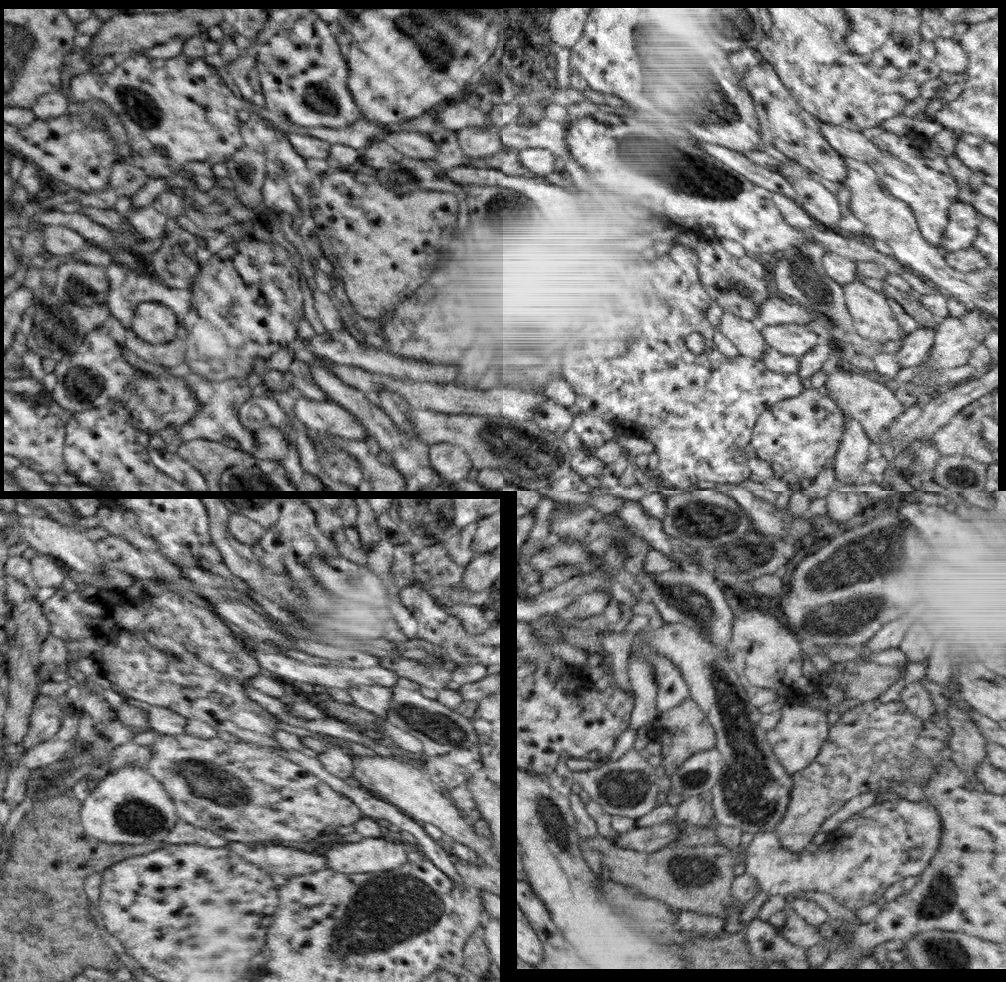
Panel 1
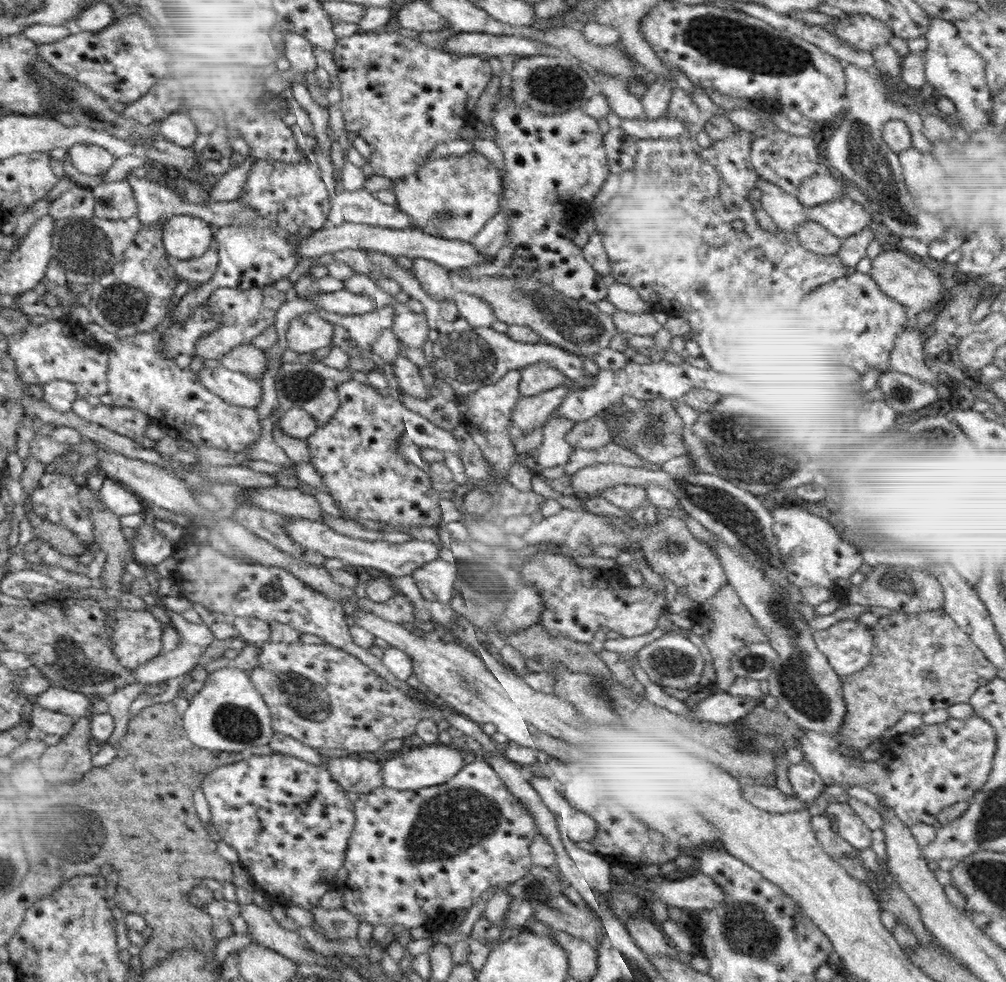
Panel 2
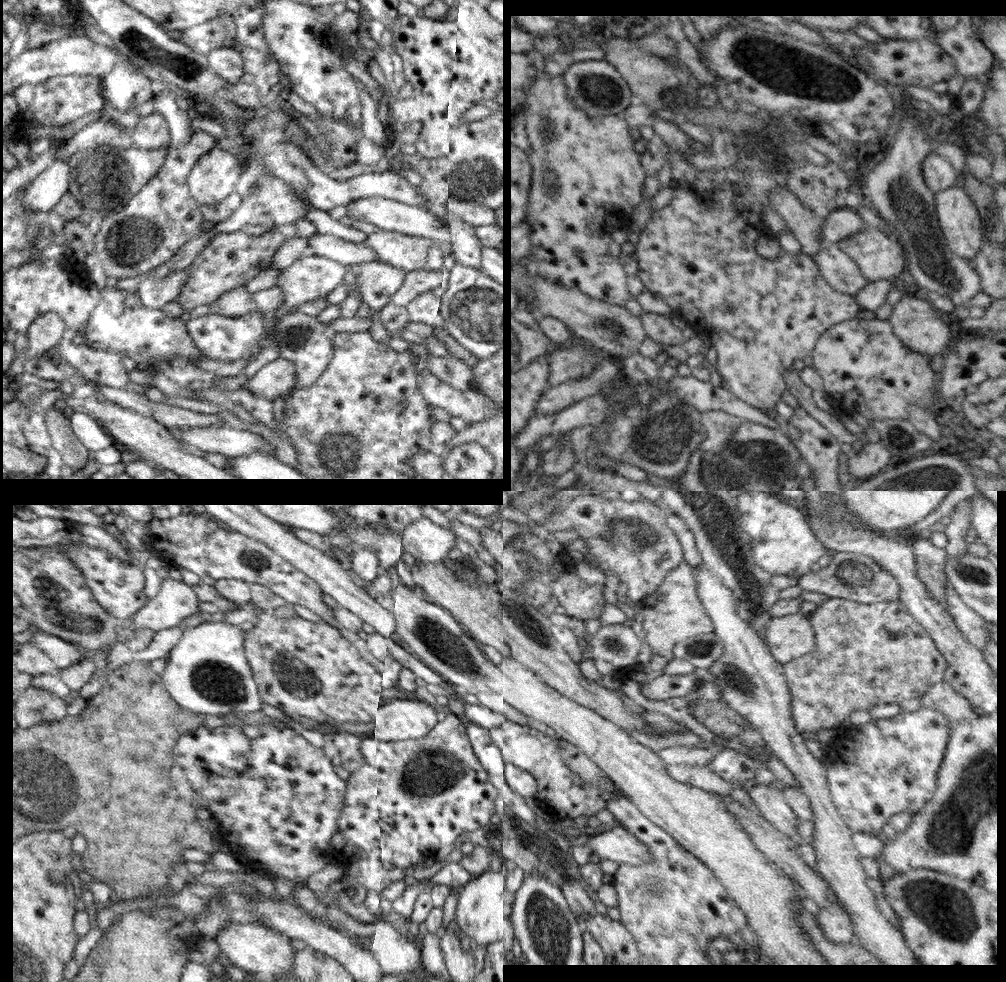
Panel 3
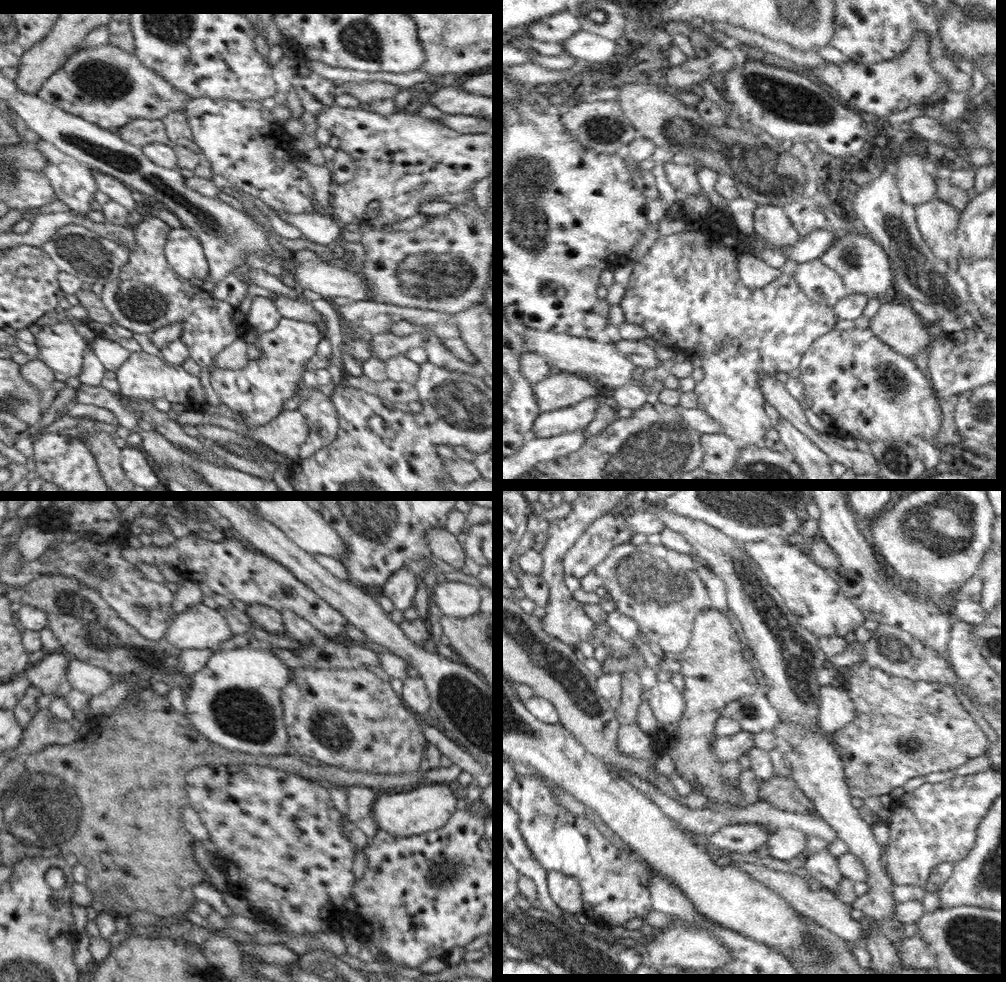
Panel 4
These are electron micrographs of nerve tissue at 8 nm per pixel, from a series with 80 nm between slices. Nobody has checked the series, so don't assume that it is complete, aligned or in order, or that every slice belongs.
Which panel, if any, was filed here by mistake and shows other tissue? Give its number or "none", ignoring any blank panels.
none

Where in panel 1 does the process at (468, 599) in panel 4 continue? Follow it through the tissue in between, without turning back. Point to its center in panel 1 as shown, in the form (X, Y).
(375, 699)

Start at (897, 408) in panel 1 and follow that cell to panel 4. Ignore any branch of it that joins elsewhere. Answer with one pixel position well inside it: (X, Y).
(901, 329)

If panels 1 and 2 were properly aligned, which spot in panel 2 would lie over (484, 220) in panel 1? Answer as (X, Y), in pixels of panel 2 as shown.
(518, 89)

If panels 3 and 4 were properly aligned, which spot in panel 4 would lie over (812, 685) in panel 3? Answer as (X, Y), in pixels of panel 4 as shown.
(859, 755)

